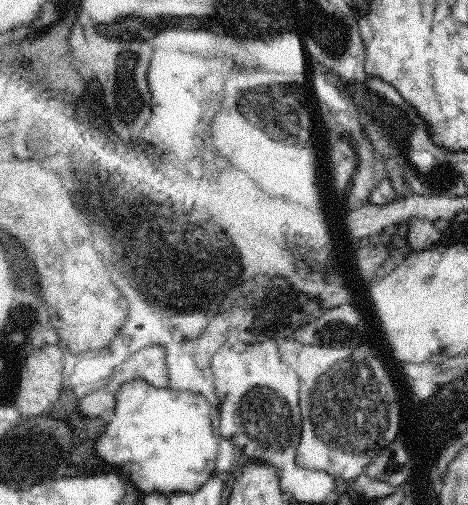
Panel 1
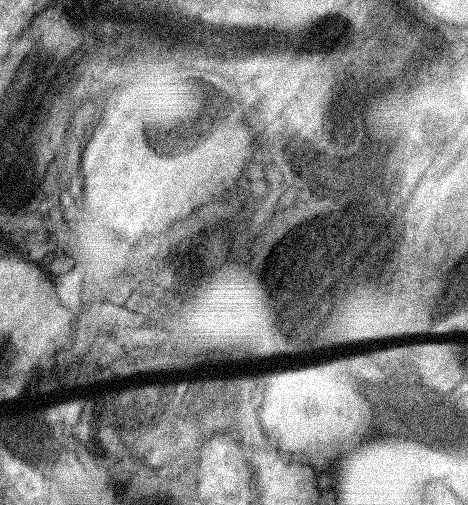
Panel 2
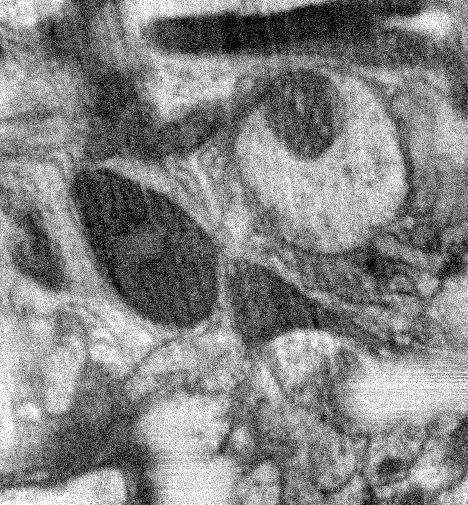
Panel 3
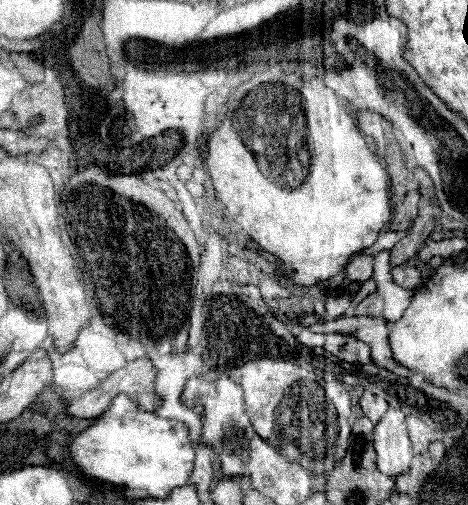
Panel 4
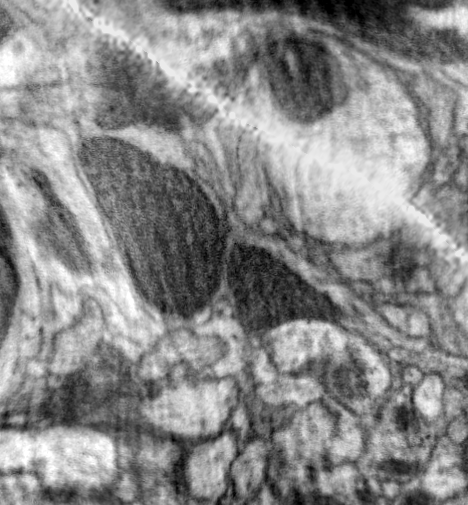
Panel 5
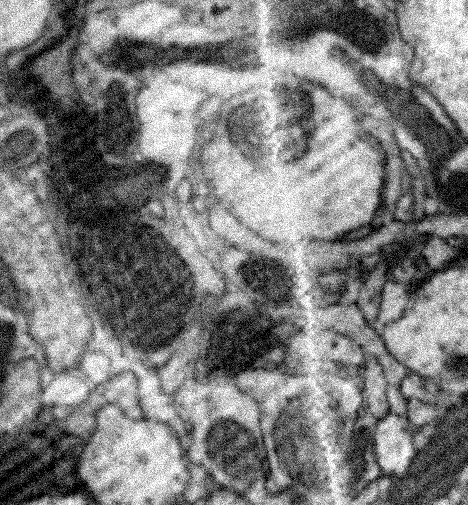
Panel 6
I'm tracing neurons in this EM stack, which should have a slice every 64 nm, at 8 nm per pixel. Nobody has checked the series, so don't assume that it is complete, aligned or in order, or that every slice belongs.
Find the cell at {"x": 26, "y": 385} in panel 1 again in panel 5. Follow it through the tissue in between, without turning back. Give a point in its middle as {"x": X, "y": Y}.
{"x": 73, "y": 351}

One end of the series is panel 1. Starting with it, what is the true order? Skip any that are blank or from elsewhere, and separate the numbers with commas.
1, 6, 2, 4, 3, 5

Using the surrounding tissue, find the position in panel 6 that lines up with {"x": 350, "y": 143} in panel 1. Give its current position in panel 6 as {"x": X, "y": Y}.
{"x": 378, "y": 154}

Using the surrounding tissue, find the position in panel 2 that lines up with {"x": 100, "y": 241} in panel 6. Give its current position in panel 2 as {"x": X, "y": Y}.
{"x": 356, "y": 239}

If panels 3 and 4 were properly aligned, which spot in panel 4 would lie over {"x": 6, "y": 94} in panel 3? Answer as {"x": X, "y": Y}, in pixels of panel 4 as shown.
{"x": 3, "y": 102}

